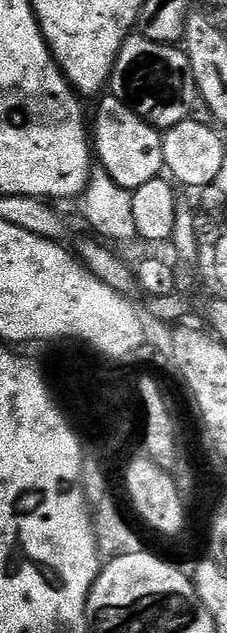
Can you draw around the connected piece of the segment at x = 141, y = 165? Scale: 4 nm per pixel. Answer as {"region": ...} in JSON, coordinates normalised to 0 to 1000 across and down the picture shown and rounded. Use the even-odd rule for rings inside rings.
{"region":[[[454,152],[432,161],[419,193],[410,186],[410,237],[445,267],[533,297],[581,303],[621,297],[621,291],[656,291],[656,284],[705,280],[727,269],[718,212],[604,183],[604,177],[586,177],[524,155]]]}

